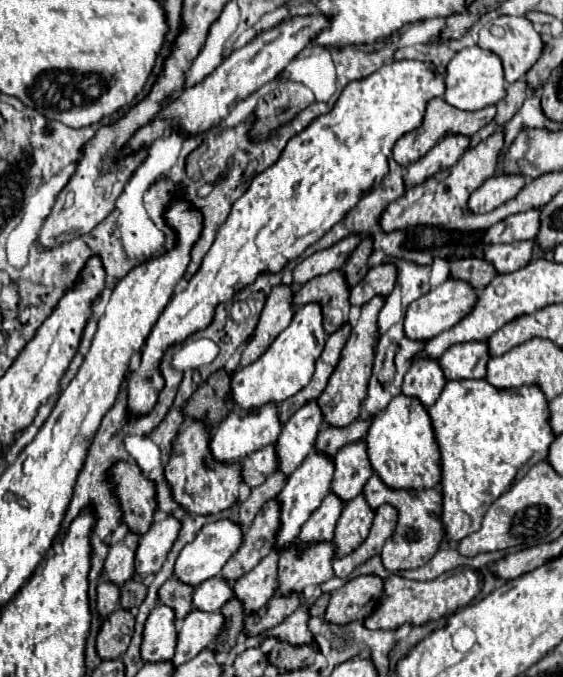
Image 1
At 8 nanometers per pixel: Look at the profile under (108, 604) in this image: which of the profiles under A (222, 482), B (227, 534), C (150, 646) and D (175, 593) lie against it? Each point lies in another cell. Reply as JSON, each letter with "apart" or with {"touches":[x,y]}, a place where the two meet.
{"A":"apart","B":"apart","C":"apart","D":"apart"}

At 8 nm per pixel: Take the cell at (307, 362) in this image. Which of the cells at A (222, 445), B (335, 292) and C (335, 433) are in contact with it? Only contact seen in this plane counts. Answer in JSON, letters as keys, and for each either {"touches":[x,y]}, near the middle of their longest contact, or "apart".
{"A":{"touches":[257,407]},"B":{"touches":[322,313]},"C":"apart"}

